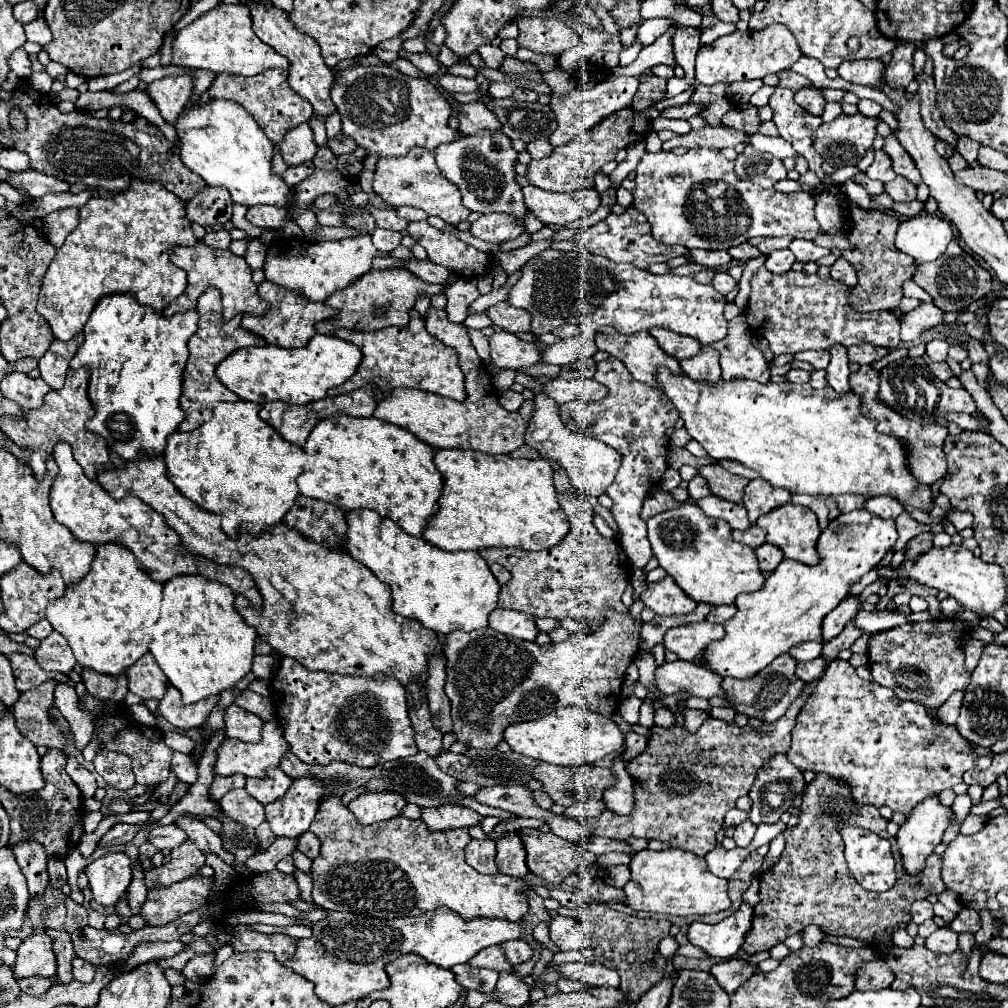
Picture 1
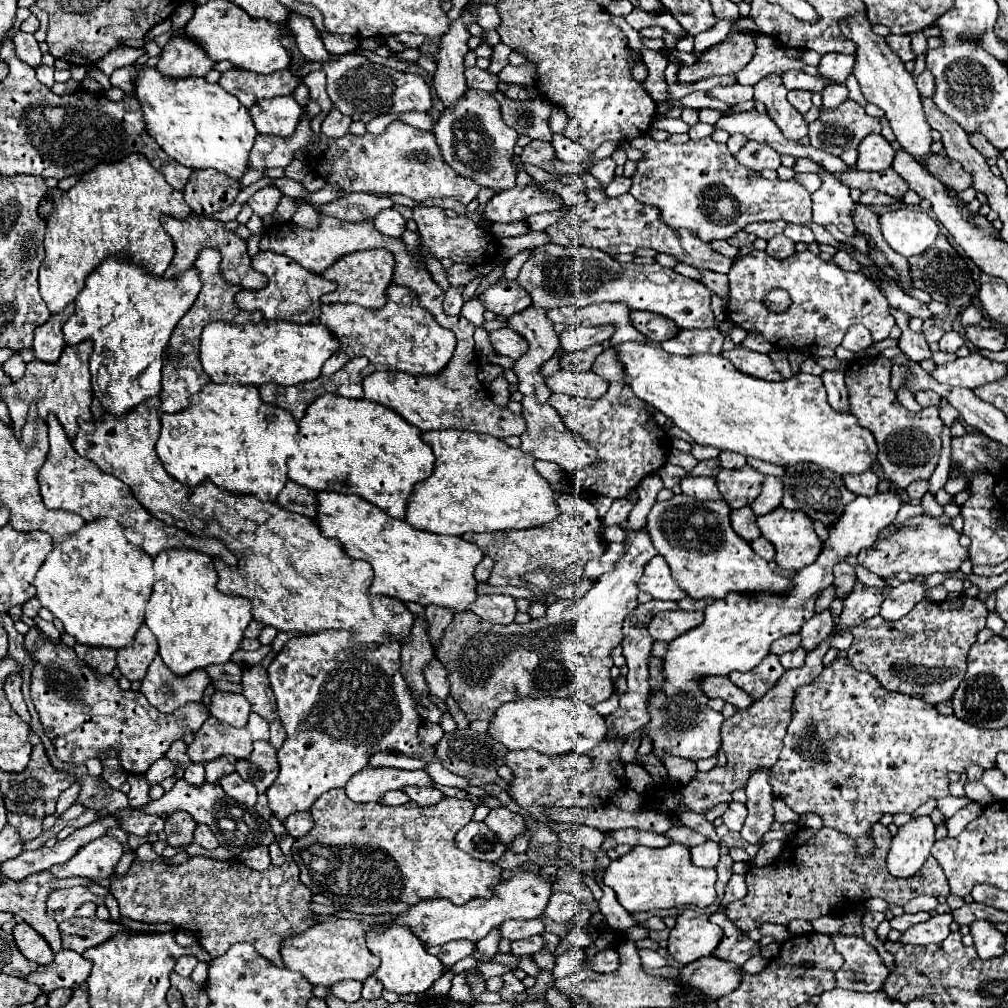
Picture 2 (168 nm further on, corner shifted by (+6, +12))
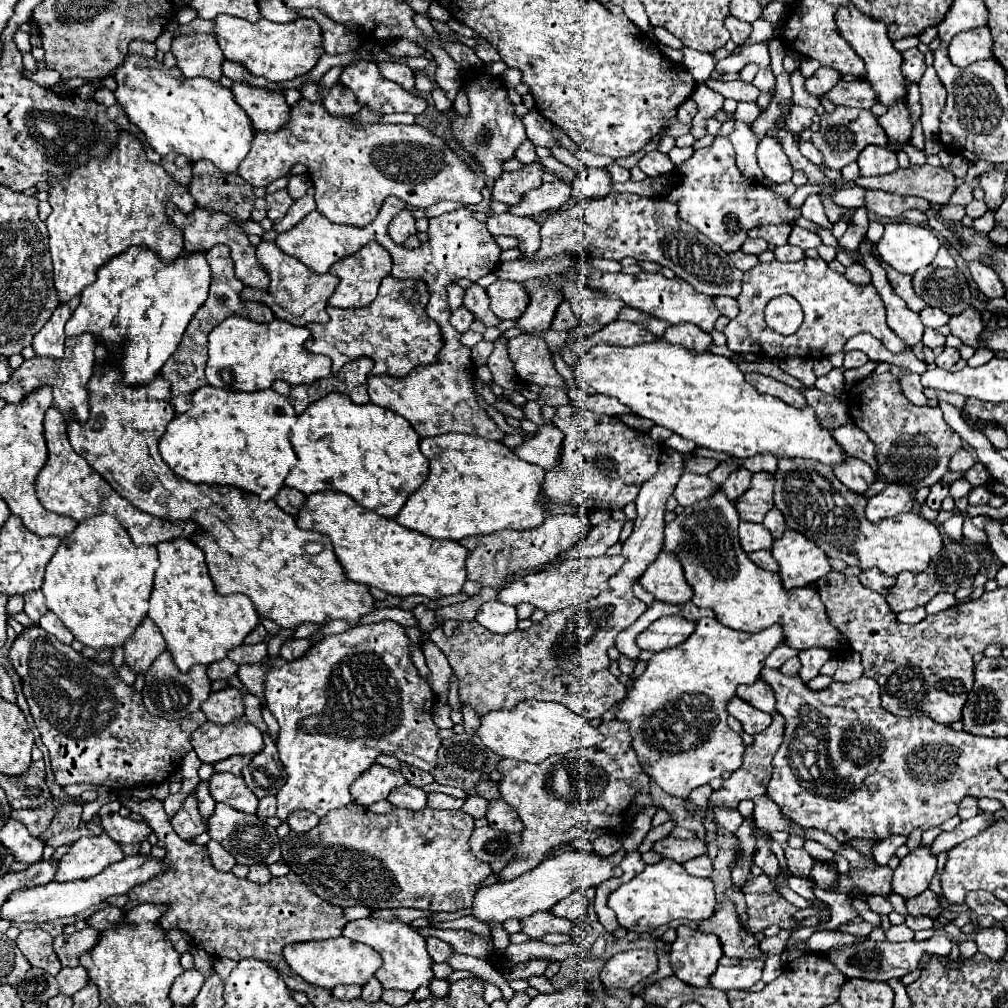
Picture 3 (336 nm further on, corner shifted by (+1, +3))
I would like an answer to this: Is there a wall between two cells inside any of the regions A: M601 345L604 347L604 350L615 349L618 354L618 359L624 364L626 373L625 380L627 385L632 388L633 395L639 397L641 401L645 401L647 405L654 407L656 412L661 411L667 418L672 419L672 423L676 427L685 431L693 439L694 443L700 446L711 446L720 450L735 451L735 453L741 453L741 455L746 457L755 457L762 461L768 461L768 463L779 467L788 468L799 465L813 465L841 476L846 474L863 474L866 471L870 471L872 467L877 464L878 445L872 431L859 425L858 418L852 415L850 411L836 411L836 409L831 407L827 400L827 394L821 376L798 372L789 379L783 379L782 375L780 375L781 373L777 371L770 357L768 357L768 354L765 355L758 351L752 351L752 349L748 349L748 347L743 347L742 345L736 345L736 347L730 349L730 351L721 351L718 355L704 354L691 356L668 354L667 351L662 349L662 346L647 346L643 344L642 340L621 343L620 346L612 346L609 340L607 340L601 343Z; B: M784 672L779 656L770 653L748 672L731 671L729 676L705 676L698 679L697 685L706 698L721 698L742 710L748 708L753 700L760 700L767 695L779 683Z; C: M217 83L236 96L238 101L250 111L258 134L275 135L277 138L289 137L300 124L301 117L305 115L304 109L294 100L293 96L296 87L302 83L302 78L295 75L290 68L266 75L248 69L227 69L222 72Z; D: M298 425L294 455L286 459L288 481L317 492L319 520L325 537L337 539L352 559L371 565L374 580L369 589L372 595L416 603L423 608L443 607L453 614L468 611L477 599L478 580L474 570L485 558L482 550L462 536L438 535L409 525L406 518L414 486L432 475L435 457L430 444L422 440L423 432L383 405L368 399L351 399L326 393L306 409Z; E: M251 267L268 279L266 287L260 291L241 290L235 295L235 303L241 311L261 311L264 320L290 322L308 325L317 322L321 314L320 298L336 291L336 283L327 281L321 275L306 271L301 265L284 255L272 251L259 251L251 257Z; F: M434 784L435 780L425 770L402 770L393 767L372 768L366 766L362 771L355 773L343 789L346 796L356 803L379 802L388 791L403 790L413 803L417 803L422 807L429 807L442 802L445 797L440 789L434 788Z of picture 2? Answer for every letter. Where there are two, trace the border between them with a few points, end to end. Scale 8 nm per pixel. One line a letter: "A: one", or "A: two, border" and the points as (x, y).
A: two, border (718, 354), (723, 355), (737, 368), (751, 376), (758, 376), (767, 380), (782, 379)
B: two, border (729, 676), (735, 684), (753, 699)
C: two, border (292, 96), (283, 95), (261, 98), (249, 110)
D: two, border (317, 492), (333, 490), (356, 494), (379, 506), (393, 518), (404, 520)
E: one
F: two, border (433, 788), (431, 786), (409, 785), (402, 789)

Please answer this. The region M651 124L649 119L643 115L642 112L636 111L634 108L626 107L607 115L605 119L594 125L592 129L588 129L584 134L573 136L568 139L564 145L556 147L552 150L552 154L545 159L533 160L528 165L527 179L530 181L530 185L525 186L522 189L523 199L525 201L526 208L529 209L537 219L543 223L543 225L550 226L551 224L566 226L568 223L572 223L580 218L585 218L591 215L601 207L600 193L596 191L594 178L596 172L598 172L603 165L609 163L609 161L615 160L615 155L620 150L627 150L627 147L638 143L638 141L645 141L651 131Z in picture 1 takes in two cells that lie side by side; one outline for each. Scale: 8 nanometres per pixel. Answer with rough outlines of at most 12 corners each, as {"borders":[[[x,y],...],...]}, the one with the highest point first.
{"borders":[[[626,107],[528,165],[531,185],[554,193],[595,188],[620,150],[651,131]],[[530,184],[526,208],[547,226],[566,226],[601,207],[595,188],[554,193]]]}

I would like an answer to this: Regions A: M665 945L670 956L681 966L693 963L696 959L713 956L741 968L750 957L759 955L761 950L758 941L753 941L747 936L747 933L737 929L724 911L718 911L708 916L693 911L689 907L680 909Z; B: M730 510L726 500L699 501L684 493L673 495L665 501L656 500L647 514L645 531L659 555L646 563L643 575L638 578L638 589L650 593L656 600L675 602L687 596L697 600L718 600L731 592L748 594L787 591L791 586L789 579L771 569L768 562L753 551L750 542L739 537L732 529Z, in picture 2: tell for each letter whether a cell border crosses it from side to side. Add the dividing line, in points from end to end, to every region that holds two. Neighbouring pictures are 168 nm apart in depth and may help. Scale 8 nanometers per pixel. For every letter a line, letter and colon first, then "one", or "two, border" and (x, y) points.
A: two, border (709, 916), (708, 918), (717, 924), (722, 932), (718, 945), (713, 950), (713, 955)
B: two, border (659, 553), (667, 562), (671, 577), (687, 595)

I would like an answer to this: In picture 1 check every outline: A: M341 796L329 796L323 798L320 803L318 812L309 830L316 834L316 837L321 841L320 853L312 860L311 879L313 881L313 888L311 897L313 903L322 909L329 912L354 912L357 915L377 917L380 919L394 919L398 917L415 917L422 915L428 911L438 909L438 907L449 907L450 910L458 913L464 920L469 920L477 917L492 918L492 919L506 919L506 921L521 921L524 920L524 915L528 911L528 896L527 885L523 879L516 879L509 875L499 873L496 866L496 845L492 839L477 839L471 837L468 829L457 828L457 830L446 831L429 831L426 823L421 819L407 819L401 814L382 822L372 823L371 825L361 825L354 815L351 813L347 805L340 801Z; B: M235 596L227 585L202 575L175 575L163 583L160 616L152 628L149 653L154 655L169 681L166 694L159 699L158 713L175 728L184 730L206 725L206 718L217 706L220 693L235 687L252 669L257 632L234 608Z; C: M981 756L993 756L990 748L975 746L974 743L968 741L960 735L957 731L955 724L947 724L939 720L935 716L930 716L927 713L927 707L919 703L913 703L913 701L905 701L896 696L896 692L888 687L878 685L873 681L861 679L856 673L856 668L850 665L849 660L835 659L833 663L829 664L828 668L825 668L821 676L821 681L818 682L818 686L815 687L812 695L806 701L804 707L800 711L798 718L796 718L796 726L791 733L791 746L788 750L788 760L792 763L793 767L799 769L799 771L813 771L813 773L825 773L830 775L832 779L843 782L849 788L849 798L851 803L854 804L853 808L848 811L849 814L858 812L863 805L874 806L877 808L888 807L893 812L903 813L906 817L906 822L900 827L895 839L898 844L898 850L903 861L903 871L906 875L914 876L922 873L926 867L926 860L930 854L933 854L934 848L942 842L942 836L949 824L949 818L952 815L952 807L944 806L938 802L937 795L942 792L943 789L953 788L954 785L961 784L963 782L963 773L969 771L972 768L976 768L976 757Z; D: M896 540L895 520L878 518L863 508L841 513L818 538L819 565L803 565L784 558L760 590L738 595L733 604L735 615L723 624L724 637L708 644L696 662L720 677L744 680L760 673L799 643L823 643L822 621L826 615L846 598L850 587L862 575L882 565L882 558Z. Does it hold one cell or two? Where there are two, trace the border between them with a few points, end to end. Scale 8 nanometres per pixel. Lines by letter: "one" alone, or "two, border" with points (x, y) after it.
A: two, border (472, 837), (465, 844), (464, 860), (479, 872), (485, 874), (499, 873)
B: two, border (168, 684), (179, 692), (186, 704), (219, 694)
C: two, border (936, 796), (932, 795), (924, 798), (910, 812), (907, 818)
D: one

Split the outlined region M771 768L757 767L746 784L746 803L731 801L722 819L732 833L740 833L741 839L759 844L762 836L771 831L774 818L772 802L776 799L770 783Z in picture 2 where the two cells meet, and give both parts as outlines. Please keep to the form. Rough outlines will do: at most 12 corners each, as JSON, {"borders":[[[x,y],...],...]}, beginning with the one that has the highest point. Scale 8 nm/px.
{"borders":[[[757,767],[745,792],[741,839],[759,844],[771,831],[776,799],[771,768]],[[732,800],[722,819],[732,833],[742,830],[747,808]]]}

